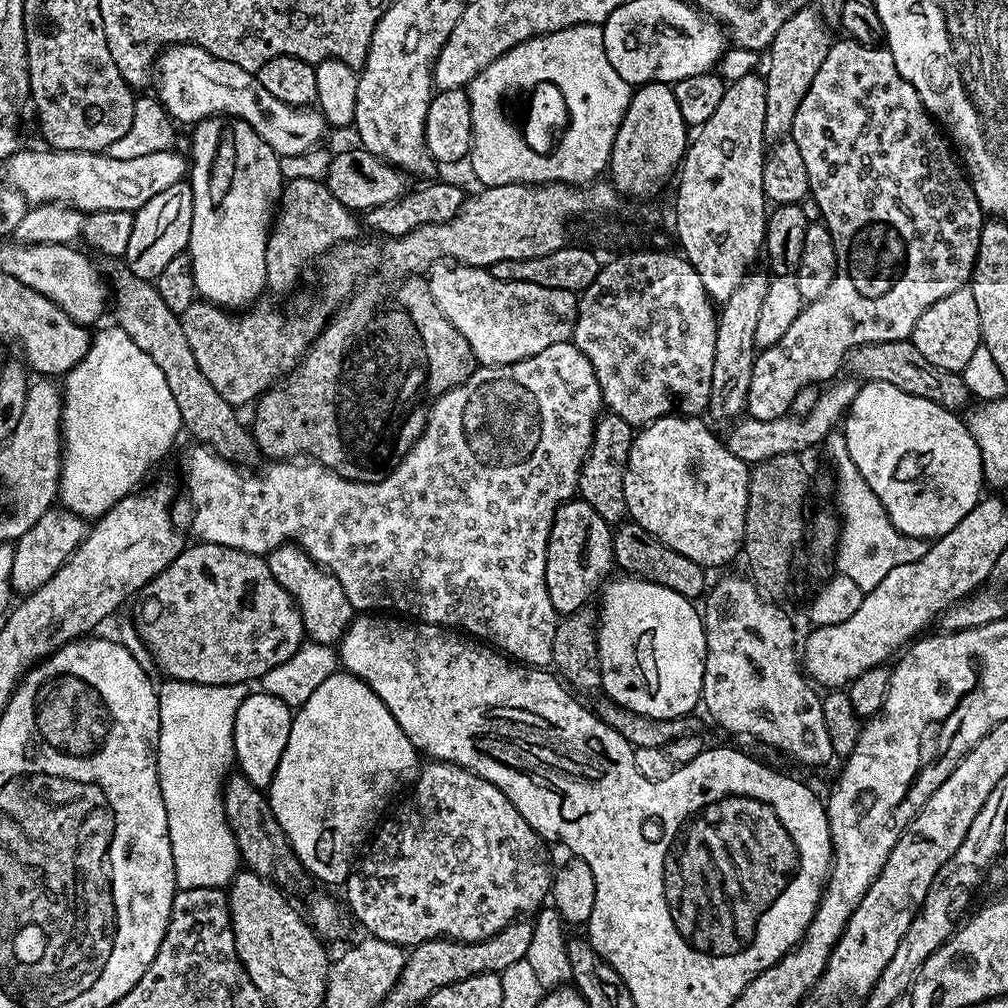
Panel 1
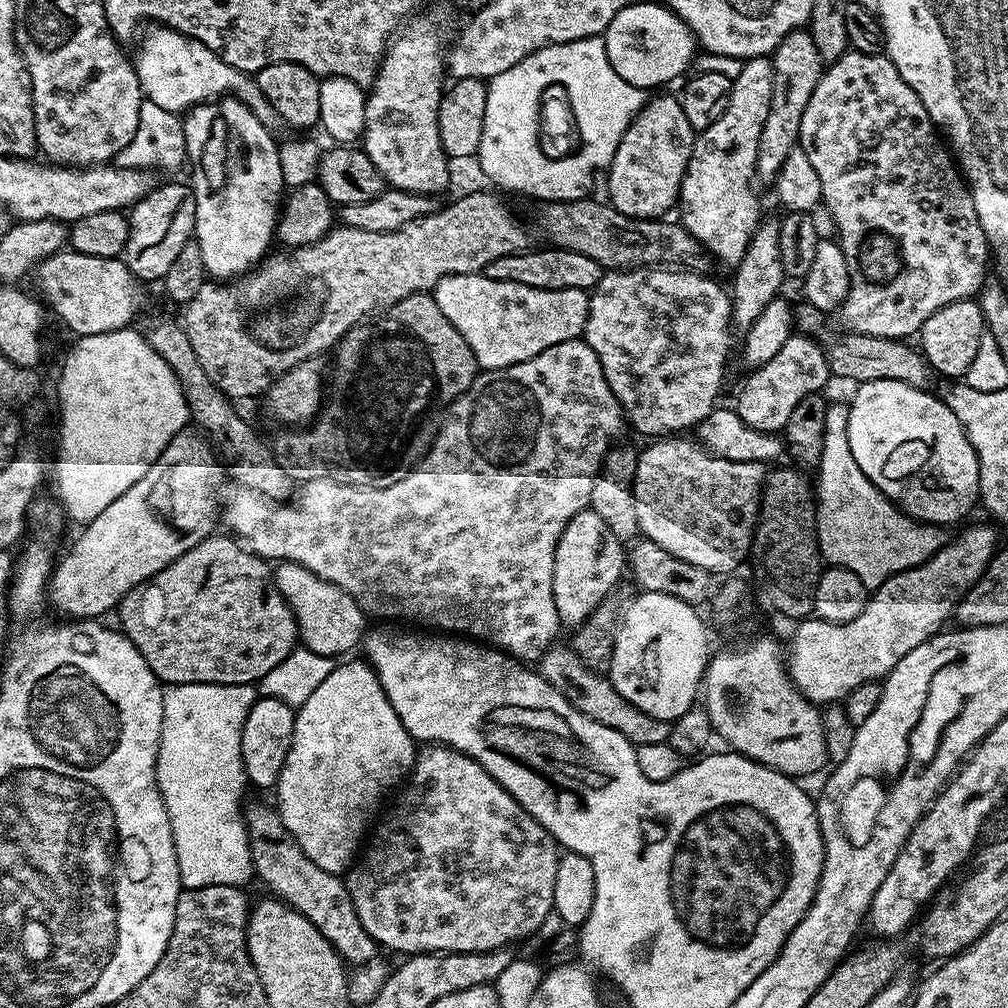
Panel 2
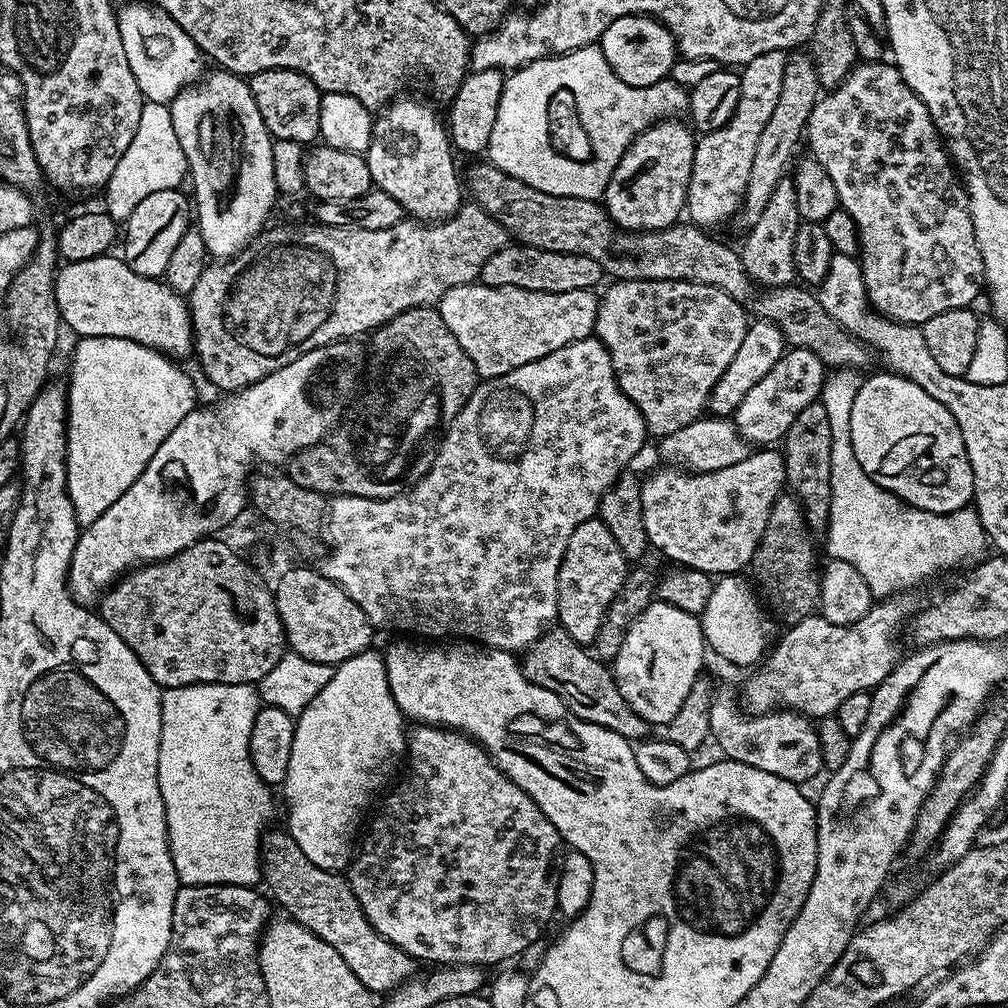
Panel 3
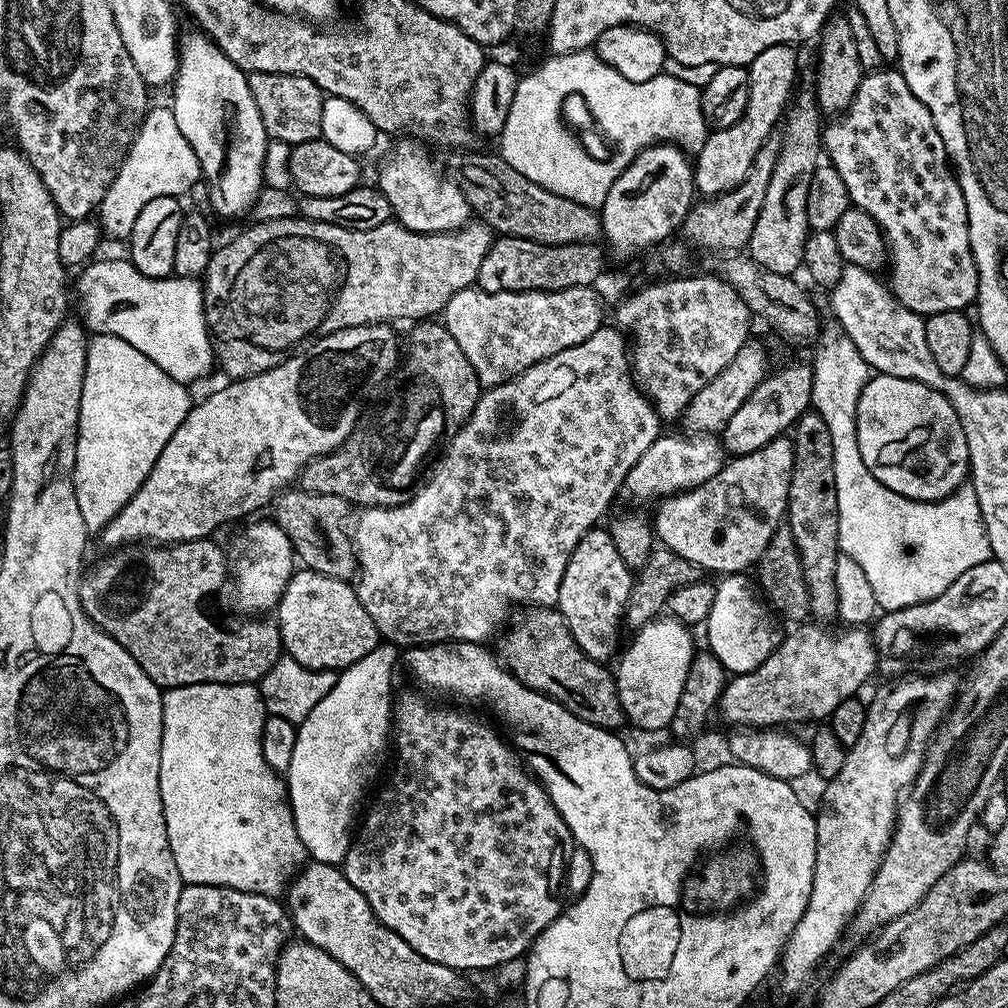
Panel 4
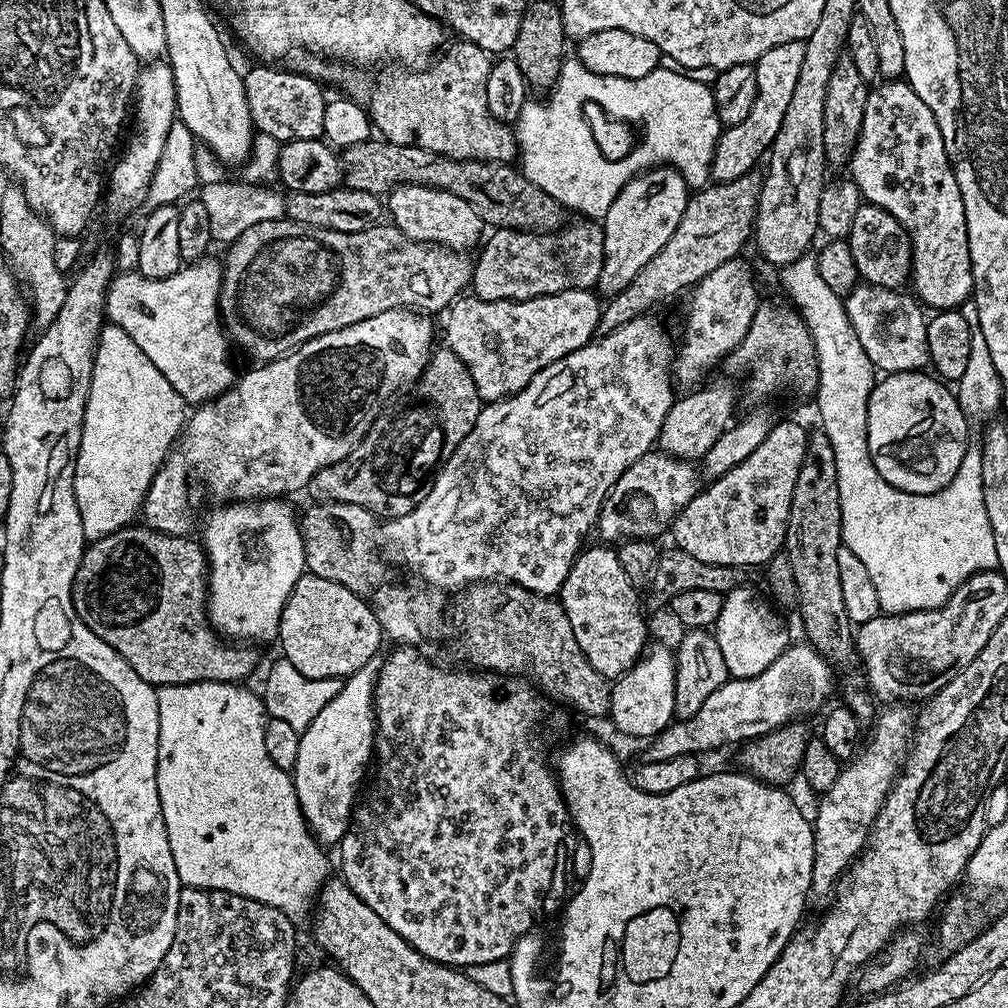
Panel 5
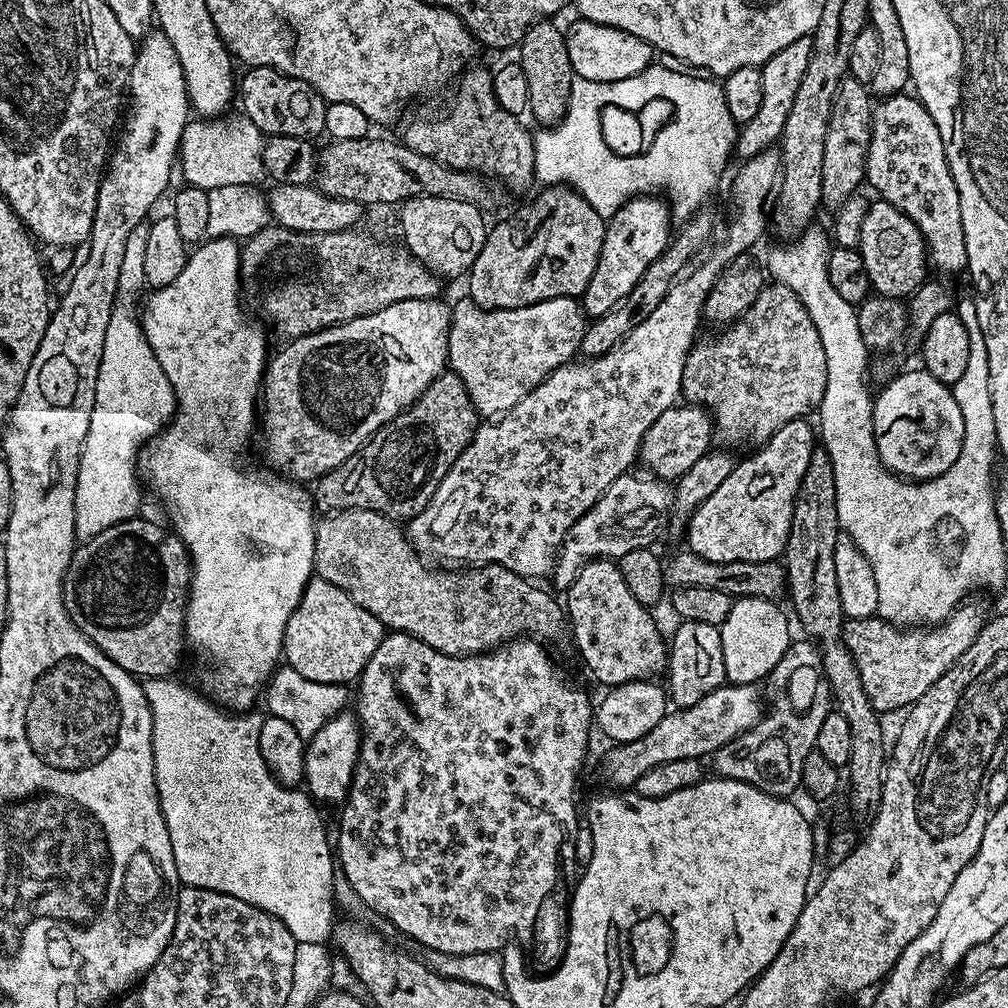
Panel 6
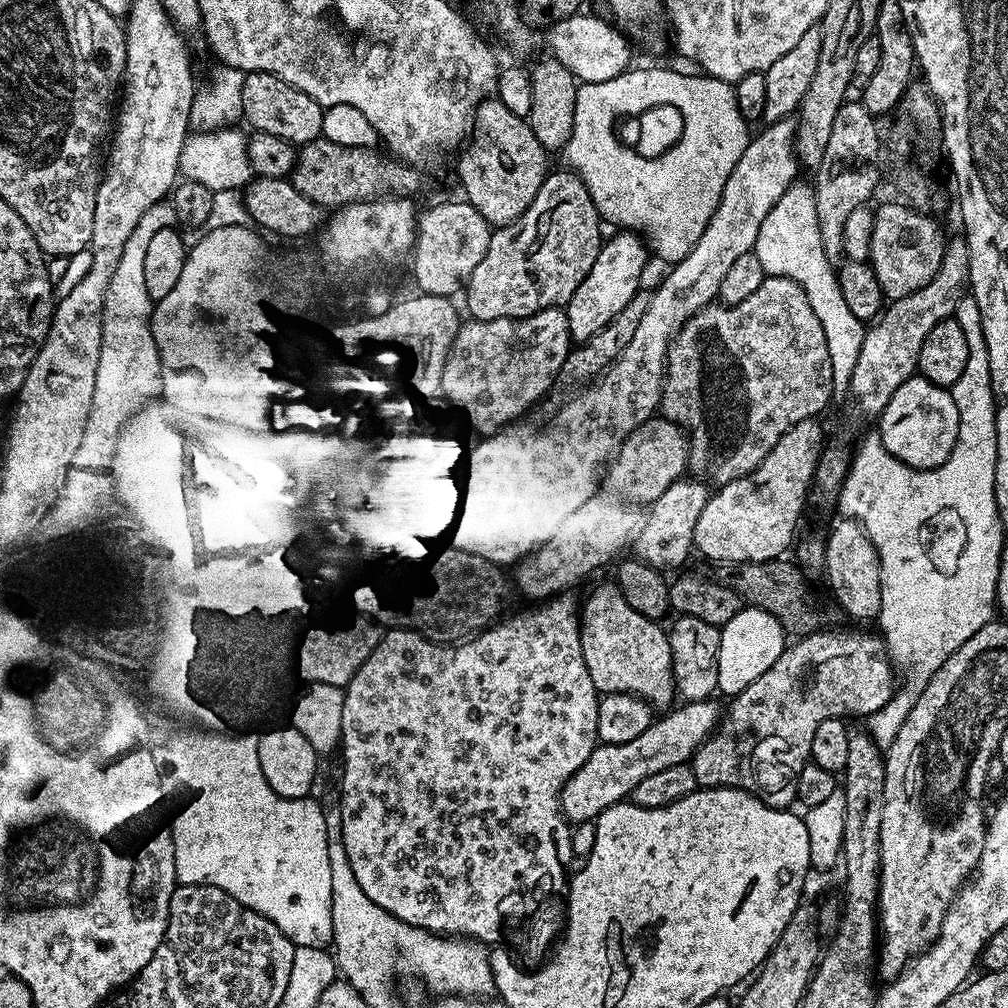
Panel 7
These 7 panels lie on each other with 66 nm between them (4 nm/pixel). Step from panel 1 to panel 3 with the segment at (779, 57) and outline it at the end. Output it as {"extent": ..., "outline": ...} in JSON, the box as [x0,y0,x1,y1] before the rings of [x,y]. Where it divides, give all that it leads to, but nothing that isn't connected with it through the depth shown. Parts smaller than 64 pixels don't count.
{"extent":[734,55,822,230],"outline":[[[789,55],[786,70],[782,73],[782,91],[778,93],[778,103],[774,105],[774,114],[770,114],[766,127],[762,129],[762,135],[758,138],[758,150],[754,150],[754,163],[750,165],[750,178],[744,191],[744,203],[740,205],[740,210],[734,217],[734,224],[737,224],[741,230],[752,228],[754,222],[758,222],[762,210],[766,209],[766,202],[770,200],[770,194],[774,194],[777,186],[789,175],[793,167],[792,155],[795,154],[799,144],[801,147],[812,107],[822,95],[811,55],[795,55]]]}

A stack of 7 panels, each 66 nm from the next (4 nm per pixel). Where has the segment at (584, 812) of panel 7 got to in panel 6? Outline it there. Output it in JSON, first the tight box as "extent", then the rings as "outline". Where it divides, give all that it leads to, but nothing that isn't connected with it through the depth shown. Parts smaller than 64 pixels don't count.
{"extent":[604,684,762,790],"outline":[[[754,684],[725,686],[706,694],[702,702],[694,702],[689,708],[676,708],[664,713],[662,722],[642,738],[609,747],[604,756],[604,776],[616,790],[631,789],[654,766],[662,762],[678,762],[678,758],[708,758],[715,754],[726,742],[738,738],[750,730],[762,715],[762,692]]]}

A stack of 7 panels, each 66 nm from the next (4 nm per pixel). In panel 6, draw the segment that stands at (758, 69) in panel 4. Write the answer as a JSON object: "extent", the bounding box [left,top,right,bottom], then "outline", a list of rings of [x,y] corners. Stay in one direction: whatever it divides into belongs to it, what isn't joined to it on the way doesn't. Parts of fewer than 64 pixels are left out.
{"extent":[735,36,812,161],"outline":[[[812,36],[798,38],[798,42],[790,42],[786,50],[778,50],[774,58],[770,58],[760,68],[762,82],[762,102],[758,114],[750,121],[742,124],[736,134],[735,155],[741,161],[756,156],[759,152],[769,151],[784,135],[786,118],[790,118],[790,106],[794,106],[794,98],[798,95],[798,86],[806,74],[806,68],[810,66],[810,54],[812,53]]]}

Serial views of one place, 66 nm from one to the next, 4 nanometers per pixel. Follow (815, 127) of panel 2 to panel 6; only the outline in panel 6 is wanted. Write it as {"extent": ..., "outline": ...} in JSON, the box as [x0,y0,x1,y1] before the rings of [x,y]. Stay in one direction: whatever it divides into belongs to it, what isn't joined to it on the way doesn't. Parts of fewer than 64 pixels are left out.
{"extent":[866,94,968,272],"outline":[[[912,94],[883,97],[875,105],[872,113],[872,137],[868,147],[868,167],[866,169],[867,187],[872,187],[879,199],[890,203],[902,214],[906,214],[920,227],[927,244],[931,267],[940,272],[961,272],[968,267],[966,258],[966,238],[962,234],[962,206],[958,186],[950,174],[942,138],[934,118],[924,109],[923,104]]]}

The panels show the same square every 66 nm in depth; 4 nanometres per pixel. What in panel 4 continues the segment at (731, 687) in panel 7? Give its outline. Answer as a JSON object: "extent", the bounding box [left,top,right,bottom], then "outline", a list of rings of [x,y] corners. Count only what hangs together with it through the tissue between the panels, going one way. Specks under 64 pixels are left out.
{"extent":[706,574,782,674],"outline":[[[728,574],[721,579],[724,581],[716,584],[714,606],[710,606],[710,614],[706,621],[707,651],[713,652],[728,674],[749,672],[762,666],[762,662],[770,658],[770,654],[782,639],[782,631],[780,632],[779,626],[776,625],[777,617],[758,595],[753,581],[748,581],[748,578],[744,574]]]}

